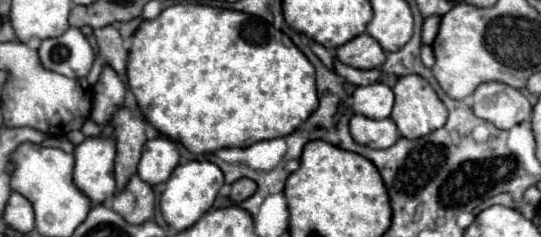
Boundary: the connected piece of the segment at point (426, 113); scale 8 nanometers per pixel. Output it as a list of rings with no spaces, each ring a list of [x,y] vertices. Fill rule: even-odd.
[[[420,75],[400,77],[398,83],[394,85],[394,97],[396,97],[396,101],[394,101],[394,109],[392,109],[390,119],[396,123],[400,135],[406,139],[424,137],[428,133],[440,129],[448,119],[448,111],[446,111],[444,103],[438,99],[438,95],[430,87],[430,83],[426,79],[422,79]]]

